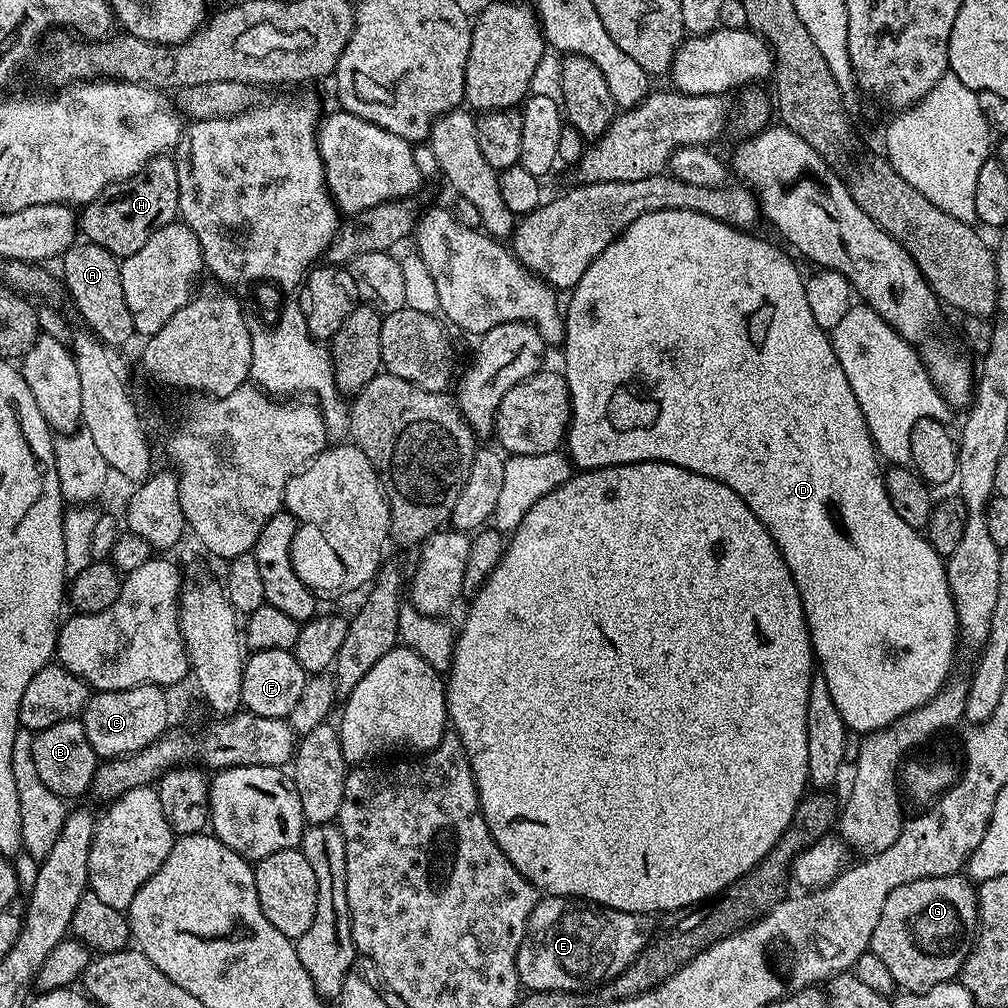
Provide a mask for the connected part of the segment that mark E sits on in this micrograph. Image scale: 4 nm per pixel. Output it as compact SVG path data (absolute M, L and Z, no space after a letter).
M549 896L537 899L534 910L528 919L528 929L524 935L522 946L516 955L516 965L518 966L518 976L520 983L528 992L549 992L550 990L562 990L563 992L583 993L583 988L592 988L603 986L608 981L613 980L618 974L622 974L622 970L626 970L626 966L630 966L634 962L634 958L638 958L638 954L648 945L654 931L654 920L651 915L642 912L623 912L622 910L614 910L607 908L601 904L591 904L589 900L578 900L570 896Z

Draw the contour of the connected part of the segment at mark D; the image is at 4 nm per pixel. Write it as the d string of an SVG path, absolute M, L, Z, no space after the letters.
M667 208L642 214L642 218L634 221L617 240L606 246L606 250L602 250L602 254L598 254L598 258L594 258L586 274L582 274L575 288L571 289L569 296L572 297L566 300L562 374L572 395L572 420L568 423L566 455L580 470L657 460L663 464L682 466L694 474L709 476L730 486L730 490L734 490L742 502L750 506L758 522L766 526L784 555L794 586L798 586L798 594L802 598L819 675L824 676L826 686L830 686L830 698L834 698L834 706L838 706L842 722L852 734L880 732L898 718L929 704L944 691L944 685L953 675L958 621L956 603L948 585L946 560L936 553L934 546L930 546L927 535L921 529L898 518L894 506L890 506L890 494L886 494L884 472L880 468L881 457L872 443L862 406L858 406L858 398L854 398L854 390L850 390L850 382L846 382L842 362L838 362L834 354L829 333L814 320L806 298L805 277L800 277L795 262L779 243L771 244L752 234L701 212Z

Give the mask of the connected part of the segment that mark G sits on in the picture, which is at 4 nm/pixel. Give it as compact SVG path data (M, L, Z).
M967 875L939 876L938 878L922 878L914 882L906 882L886 898L886 906L882 906L882 918L878 918L878 926L874 926L871 951L894 974L894 982L904 992L928 992L930 986L938 986L938 982L955 980L960 975L960 968L972 953L976 943L980 919L976 905L976 888Z

